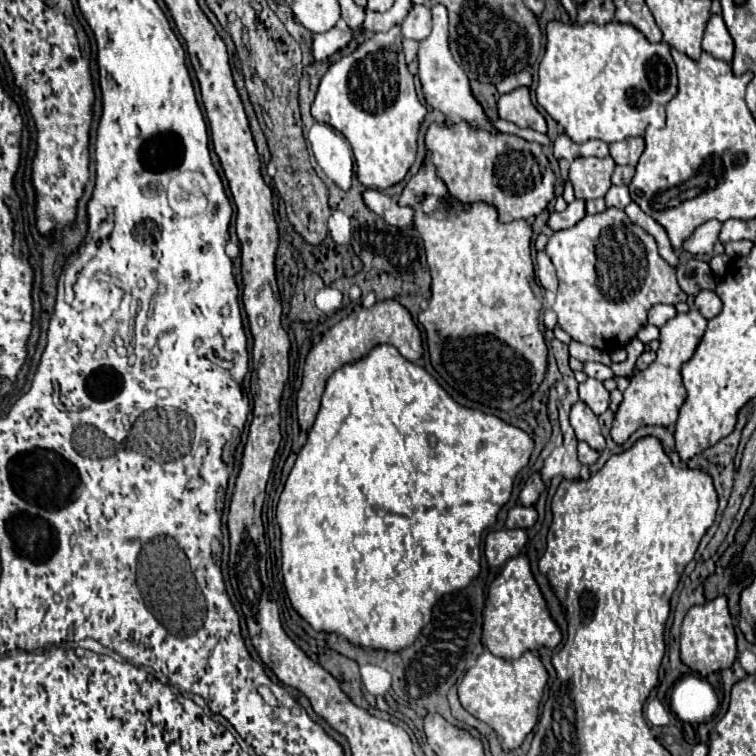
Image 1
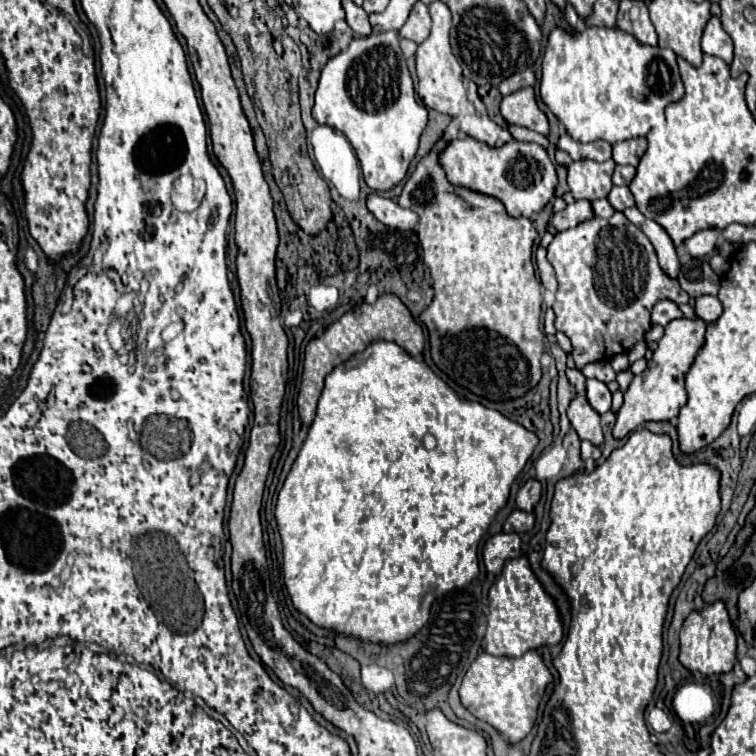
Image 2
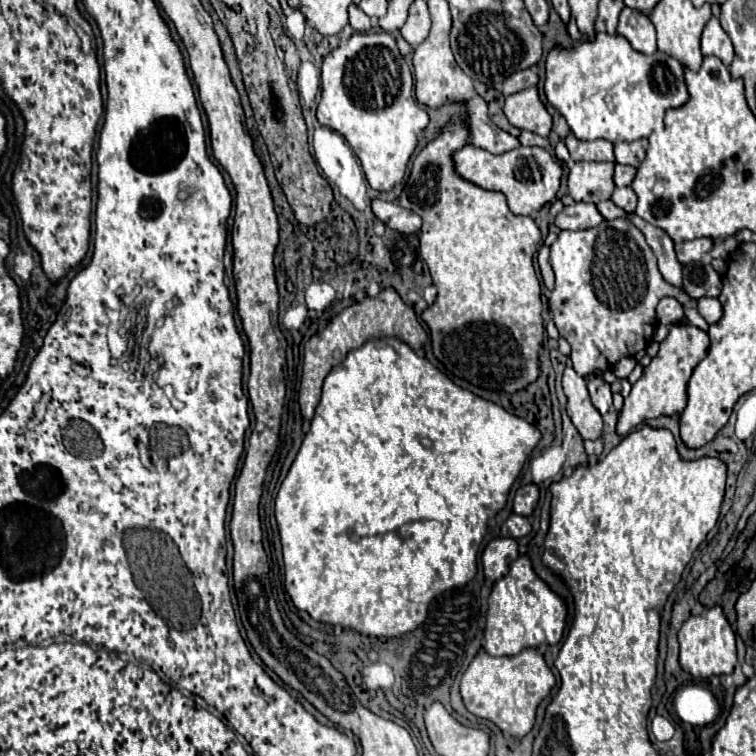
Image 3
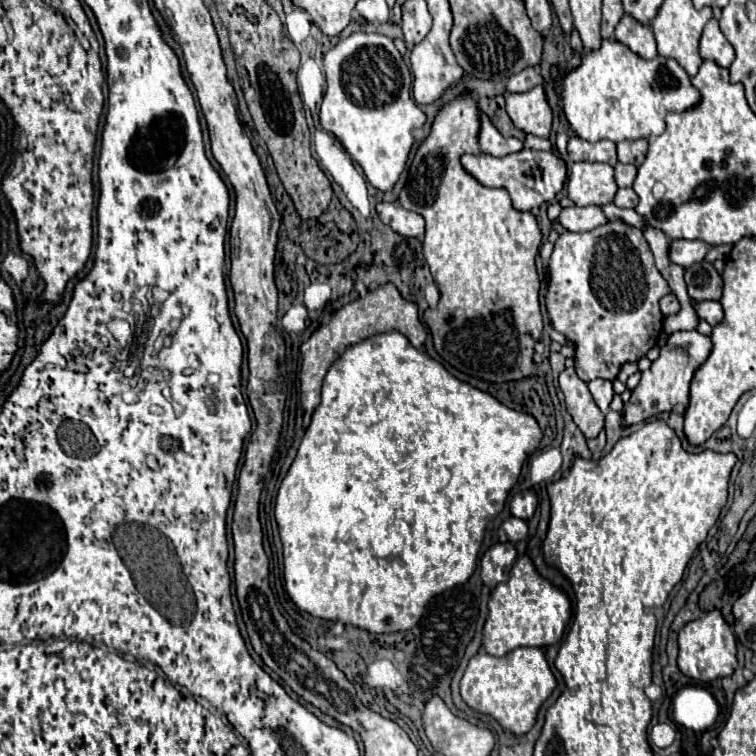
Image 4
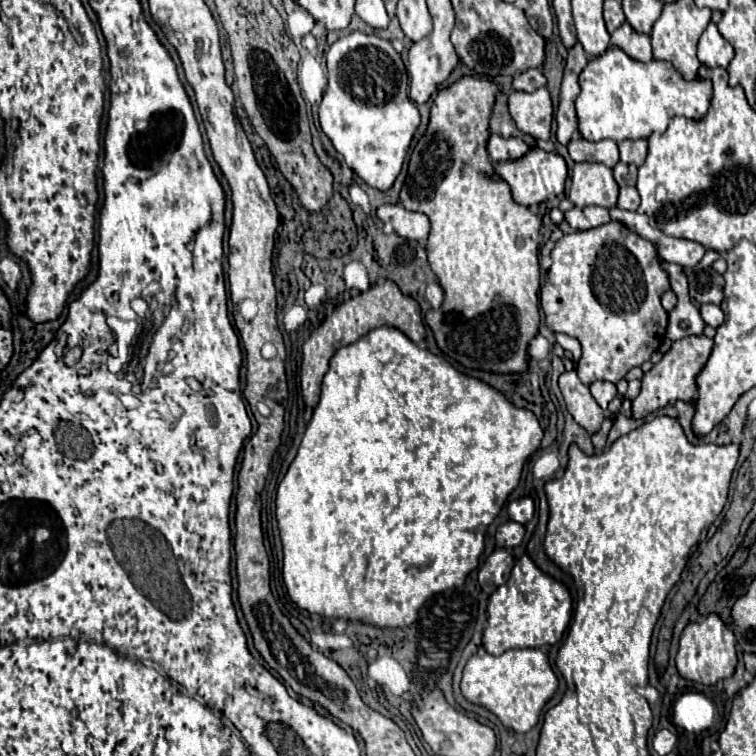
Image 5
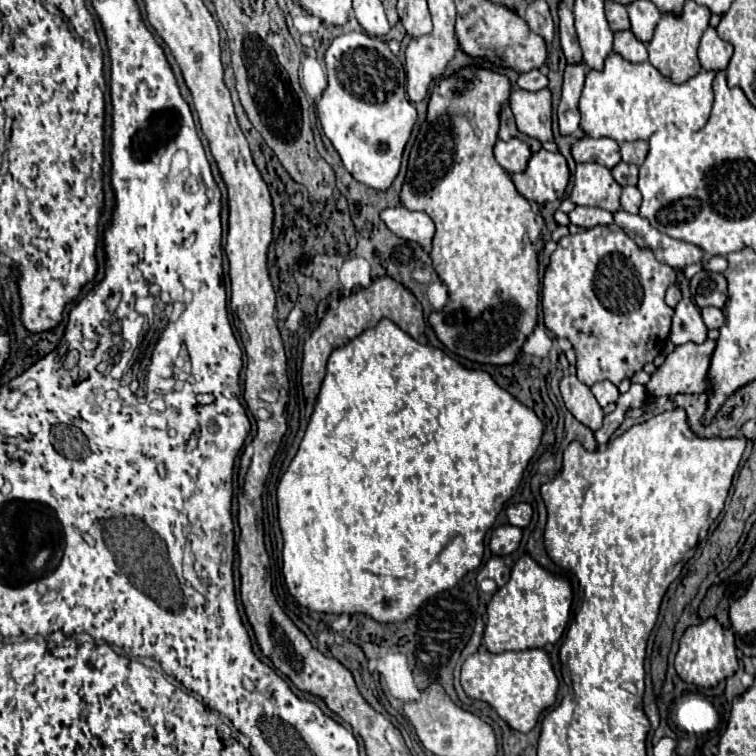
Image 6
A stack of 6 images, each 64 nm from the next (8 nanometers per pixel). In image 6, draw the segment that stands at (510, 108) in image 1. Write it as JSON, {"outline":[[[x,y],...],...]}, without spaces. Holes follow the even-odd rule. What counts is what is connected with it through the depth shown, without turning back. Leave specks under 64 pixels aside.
{"outline":[[[514,90],[510,96],[510,108],[514,112],[518,130],[530,138],[540,142],[554,140],[552,134],[552,104],[550,104],[550,90]]]}

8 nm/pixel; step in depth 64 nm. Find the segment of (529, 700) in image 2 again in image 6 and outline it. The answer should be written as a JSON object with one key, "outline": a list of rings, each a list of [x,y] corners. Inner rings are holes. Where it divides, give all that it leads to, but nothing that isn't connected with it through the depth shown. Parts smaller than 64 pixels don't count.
{"outline":[[[482,646],[462,664],[460,682],[470,698],[488,702],[498,716],[518,732],[530,732],[536,726],[538,716],[556,702],[558,692],[558,678],[550,656],[540,648],[492,654]]]}

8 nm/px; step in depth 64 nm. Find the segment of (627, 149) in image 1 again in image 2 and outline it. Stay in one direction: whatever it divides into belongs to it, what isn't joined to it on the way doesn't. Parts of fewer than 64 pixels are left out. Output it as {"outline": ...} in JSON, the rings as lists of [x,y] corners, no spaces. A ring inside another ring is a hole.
{"outline":[[[636,138],[636,140],[626,140],[620,144],[614,144],[614,160],[616,164],[632,164],[638,166],[640,158],[646,152],[646,140],[644,138]]]}

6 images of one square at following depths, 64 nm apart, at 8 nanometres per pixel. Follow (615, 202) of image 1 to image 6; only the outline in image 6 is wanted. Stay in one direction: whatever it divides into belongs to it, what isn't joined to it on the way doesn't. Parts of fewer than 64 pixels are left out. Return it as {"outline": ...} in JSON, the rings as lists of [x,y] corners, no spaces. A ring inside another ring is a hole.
{"outline":[[[624,186],[622,190],[622,210],[630,212],[630,214],[638,214],[642,204],[642,194],[636,186]]]}

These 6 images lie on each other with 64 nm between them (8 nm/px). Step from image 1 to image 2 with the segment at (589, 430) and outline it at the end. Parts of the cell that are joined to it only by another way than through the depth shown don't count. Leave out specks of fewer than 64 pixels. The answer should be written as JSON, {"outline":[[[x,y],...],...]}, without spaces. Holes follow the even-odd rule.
{"outline":[[[566,370],[568,382],[574,386],[574,398],[568,406],[568,418],[578,432],[580,440],[590,440],[592,444],[602,444],[602,426],[600,414],[586,400],[586,378],[580,370]]]}

